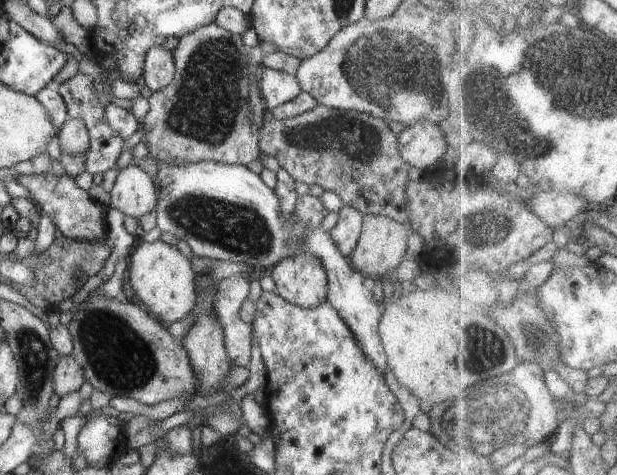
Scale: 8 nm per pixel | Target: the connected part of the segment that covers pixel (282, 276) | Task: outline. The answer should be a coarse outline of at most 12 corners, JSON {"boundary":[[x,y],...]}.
{"boundary":[[315,255],[280,260],[275,292],[311,308],[326,301],[326,270]]}

